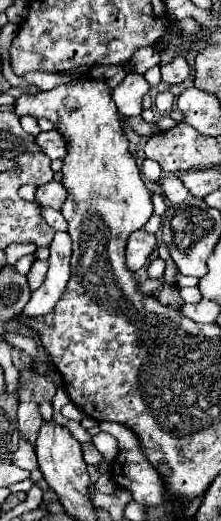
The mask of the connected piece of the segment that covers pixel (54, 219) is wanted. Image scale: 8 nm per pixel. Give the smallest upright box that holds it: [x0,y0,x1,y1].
[43,208,67,230]

